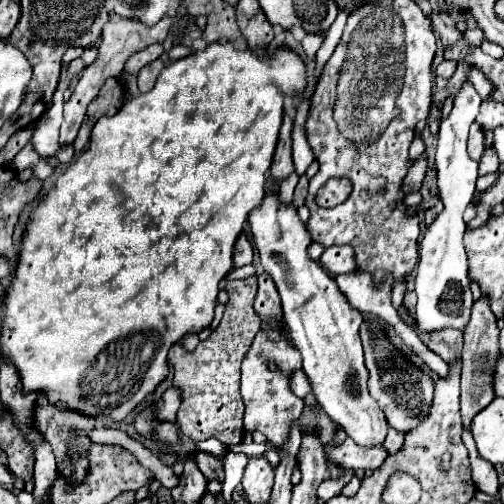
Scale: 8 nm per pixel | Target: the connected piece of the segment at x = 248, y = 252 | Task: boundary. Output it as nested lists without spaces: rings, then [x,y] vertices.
[[[241,234],[241,238],[235,242],[233,260],[235,260],[235,268],[245,266],[245,264],[251,264],[251,260],[253,260],[253,246],[251,246],[251,242],[245,238],[245,234]]]

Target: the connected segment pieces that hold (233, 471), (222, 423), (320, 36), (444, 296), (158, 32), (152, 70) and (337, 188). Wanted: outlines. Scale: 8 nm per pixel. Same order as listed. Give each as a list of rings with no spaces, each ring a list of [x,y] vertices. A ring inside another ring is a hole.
[[[228,452],[224,460],[225,479],[222,487],[222,495],[226,502],[232,499],[235,487],[241,483],[245,467],[248,463],[248,456],[244,453]]]
[[[249,276],[245,280],[227,280],[223,288],[229,292],[229,302],[225,308],[225,314],[219,322],[219,326],[209,334],[207,340],[201,340],[193,352],[187,352],[179,342],[171,346],[169,350],[169,364],[173,366],[173,384],[181,388],[183,392],[183,404],[177,412],[177,424],[181,428],[181,434],[185,434],[191,440],[207,440],[217,438],[227,444],[239,444],[243,434],[243,400],[239,394],[239,366],[243,360],[243,354],[249,350],[255,334],[259,332],[259,318],[253,310],[253,300],[257,294],[257,278]]]
[[[313,32],[313,34],[305,34],[305,38],[303,38],[303,48],[305,48],[305,52],[309,54],[309,56],[315,56],[315,52],[319,50],[319,46],[321,46],[321,42],[325,40],[325,36],[327,36],[327,32]]]
[[[465,78],[461,82],[459,92],[455,94],[451,114],[443,118],[439,126],[437,178],[439,178],[441,202],[445,204],[445,208],[437,216],[437,220],[427,228],[421,240],[421,250],[419,250],[419,264],[417,264],[417,276],[415,276],[415,292],[417,292],[415,328],[421,334],[433,334],[443,328],[463,330],[467,328],[471,320],[473,296],[471,296],[469,276],[467,276],[467,252],[463,246],[463,234],[465,234],[463,210],[475,194],[477,162],[471,160],[467,154],[467,136],[469,136],[471,124],[475,122],[479,114],[481,102],[483,100],[477,94],[473,82]]]
[[[111,16],[111,20],[107,22],[107,26],[103,26],[103,34],[101,34],[101,42],[99,42],[99,54],[97,54],[97,60],[87,66],[81,74],[81,80],[79,84],[75,86],[69,102],[65,104],[65,112],[63,112],[63,124],[61,124],[61,144],[73,144],[75,136],[77,136],[77,130],[85,118],[85,110],[87,106],[91,104],[91,100],[97,98],[103,82],[109,78],[109,76],[119,76],[121,70],[123,70],[123,64],[125,60],[147,48],[149,44],[155,44],[155,42],[165,42],[167,34],[171,32],[171,26],[173,26],[173,20],[169,16],[163,16],[155,26],[147,26],[145,22],[141,22],[139,18],[123,18],[123,16]]]
[[[155,60],[155,62],[149,62],[147,66],[143,66],[137,74],[137,86],[139,92],[145,93],[147,90],[151,90],[157,82],[157,76],[161,74],[163,70],[163,60]]]
[[[333,178],[319,190],[315,200],[323,208],[335,208],[337,204],[345,202],[349,194],[351,194],[351,182],[347,182],[347,178]]]

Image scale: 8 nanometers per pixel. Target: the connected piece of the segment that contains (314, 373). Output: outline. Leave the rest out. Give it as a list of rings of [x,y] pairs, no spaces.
[[[275,188],[267,190],[263,204],[249,214],[249,224],[261,264],[279,290],[285,324],[291,328],[293,344],[303,356],[303,372],[313,386],[317,402],[359,446],[383,444],[389,422],[367,390],[367,368],[363,364],[363,348],[359,340],[359,326],[363,322],[361,312],[349,308],[335,280],[307,256],[311,236],[299,220],[297,208],[293,204],[281,204]]]

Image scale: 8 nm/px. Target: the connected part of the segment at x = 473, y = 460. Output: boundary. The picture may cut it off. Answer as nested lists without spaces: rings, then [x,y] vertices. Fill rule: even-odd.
[[[463,429],[462,440],[469,452],[472,478],[476,487],[479,491],[498,499],[500,483],[494,466],[479,455],[470,430]]]

